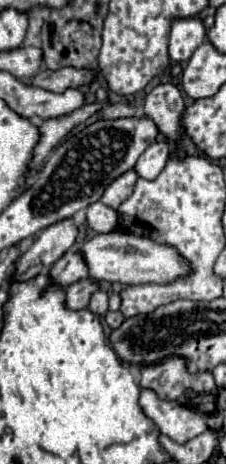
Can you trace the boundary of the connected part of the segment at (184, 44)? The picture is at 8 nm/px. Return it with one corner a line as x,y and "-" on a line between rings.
202,18
176,20
170,30
170,58
176,62
186,62
192,52
206,40
206,28

